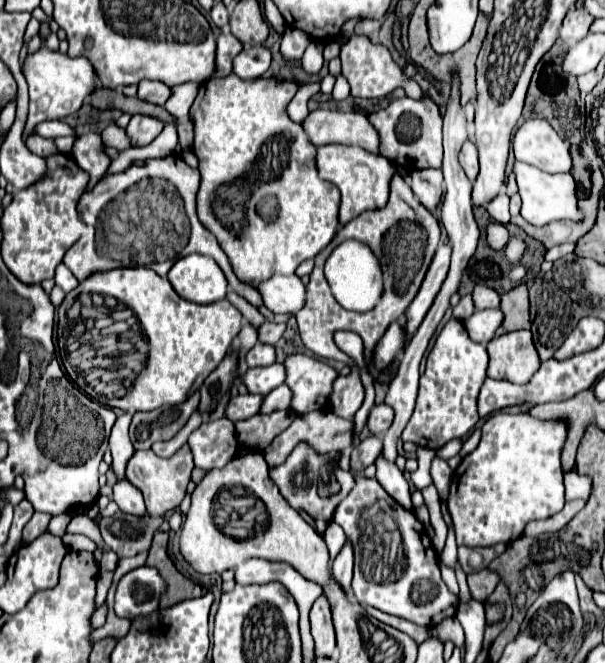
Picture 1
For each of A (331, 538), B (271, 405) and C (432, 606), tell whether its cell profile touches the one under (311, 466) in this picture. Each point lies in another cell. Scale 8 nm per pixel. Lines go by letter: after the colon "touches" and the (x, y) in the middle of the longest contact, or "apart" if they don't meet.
A: touches (326, 527)
B: apart
C: touches (353, 483)

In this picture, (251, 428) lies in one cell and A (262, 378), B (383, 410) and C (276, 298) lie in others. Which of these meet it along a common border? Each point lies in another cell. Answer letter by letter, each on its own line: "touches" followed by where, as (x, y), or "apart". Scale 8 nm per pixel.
A: apart
B: apart
C: apart

